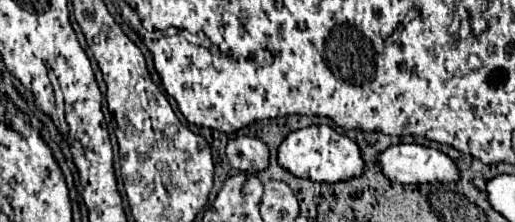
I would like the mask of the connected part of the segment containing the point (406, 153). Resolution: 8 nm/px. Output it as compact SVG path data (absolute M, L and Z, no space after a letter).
M415 143L387 147L377 155L377 163L381 173L395 183L451 183L459 177L455 163L445 153Z

